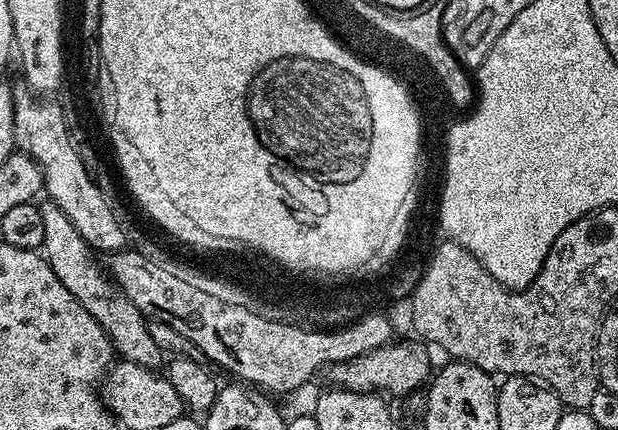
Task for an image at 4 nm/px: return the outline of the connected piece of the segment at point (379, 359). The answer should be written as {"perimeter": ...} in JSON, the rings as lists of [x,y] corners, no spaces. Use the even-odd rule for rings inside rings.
{"perimeter":[[[392,342],[386,344],[384,348],[367,352],[364,356],[346,360],[344,364],[330,365],[330,383],[354,392],[374,392],[376,394],[386,394],[388,397],[396,396],[396,398],[408,396],[410,392],[418,392],[428,383],[433,372],[431,360],[427,357],[426,350],[422,348],[424,345],[419,344]]]}

